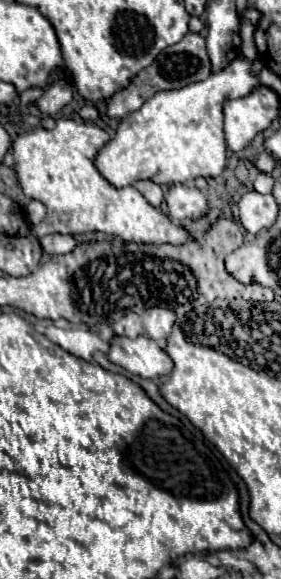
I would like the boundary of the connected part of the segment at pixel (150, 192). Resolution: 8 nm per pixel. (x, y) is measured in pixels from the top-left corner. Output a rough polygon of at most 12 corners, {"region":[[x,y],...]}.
{"region":[[140,179],[134,187],[150,205],[160,207],[162,189],[154,181]]}

